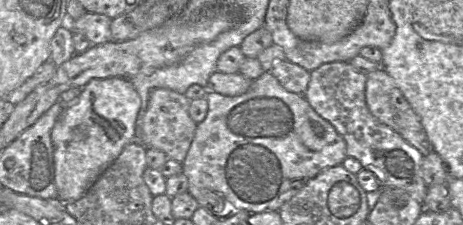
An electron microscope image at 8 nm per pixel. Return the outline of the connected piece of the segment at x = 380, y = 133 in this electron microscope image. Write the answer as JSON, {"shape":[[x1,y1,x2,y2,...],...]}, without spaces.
{"shape":[[349,62,326,63,310,75,305,99,345,140,347,156,357,159,364,169,372,172,381,187,402,189,423,204,427,192,421,168,423,155,371,114,365,98,366,75,357,72]]}

